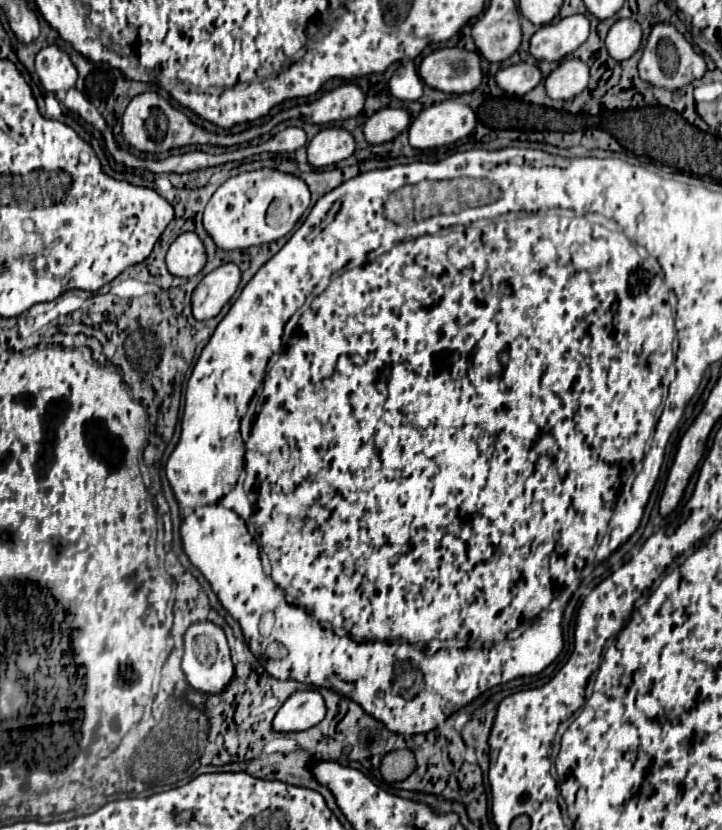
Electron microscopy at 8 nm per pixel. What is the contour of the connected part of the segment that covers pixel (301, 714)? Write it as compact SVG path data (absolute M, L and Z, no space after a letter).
M296 691L286 699L286 703L278 709L272 727L282 733L304 731L318 725L326 715L324 699L318 691Z

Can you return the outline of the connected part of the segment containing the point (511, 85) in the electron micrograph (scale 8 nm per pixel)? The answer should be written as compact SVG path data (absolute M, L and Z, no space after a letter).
M524 61L516 65L500 67L496 73L496 83L502 91L510 95L524 95L534 89L542 81L542 73L538 65L528 65Z

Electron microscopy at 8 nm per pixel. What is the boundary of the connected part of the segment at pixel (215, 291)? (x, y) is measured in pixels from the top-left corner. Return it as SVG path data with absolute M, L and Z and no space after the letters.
M234 263L220 265L208 273L192 293L192 315L198 321L216 317L232 299L240 283L240 269Z

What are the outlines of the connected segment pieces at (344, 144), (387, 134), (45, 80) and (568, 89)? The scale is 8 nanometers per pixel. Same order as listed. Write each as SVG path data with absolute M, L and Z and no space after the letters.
M326 127L308 143L308 163L312 167L334 165L354 153L354 137L342 127Z
M384 107L366 119L364 135L366 135L368 143L372 143L372 145L386 143L386 141L394 139L398 133L402 133L408 127L408 123L410 123L408 111Z
M56 43L44 47L36 55L36 73L46 91L58 93L74 87L78 79L78 71L70 59L70 55Z
M566 57L560 65L544 79L548 97L556 101L572 99L588 85L588 65L578 57Z

